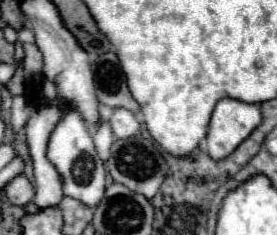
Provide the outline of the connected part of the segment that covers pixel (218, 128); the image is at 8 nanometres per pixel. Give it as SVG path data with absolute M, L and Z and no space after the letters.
M223 97L211 115L205 149L211 157L223 159L231 155L241 141L259 125L261 109L257 103L243 103L231 97Z

